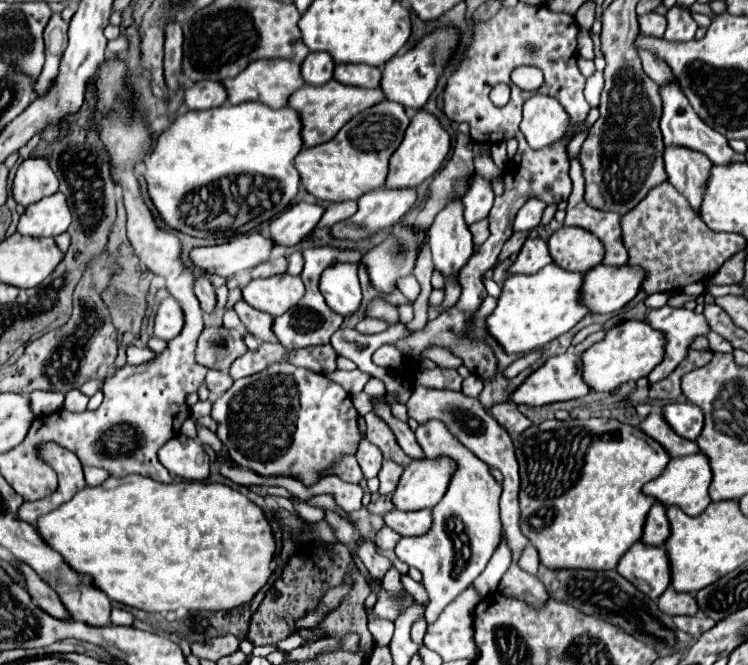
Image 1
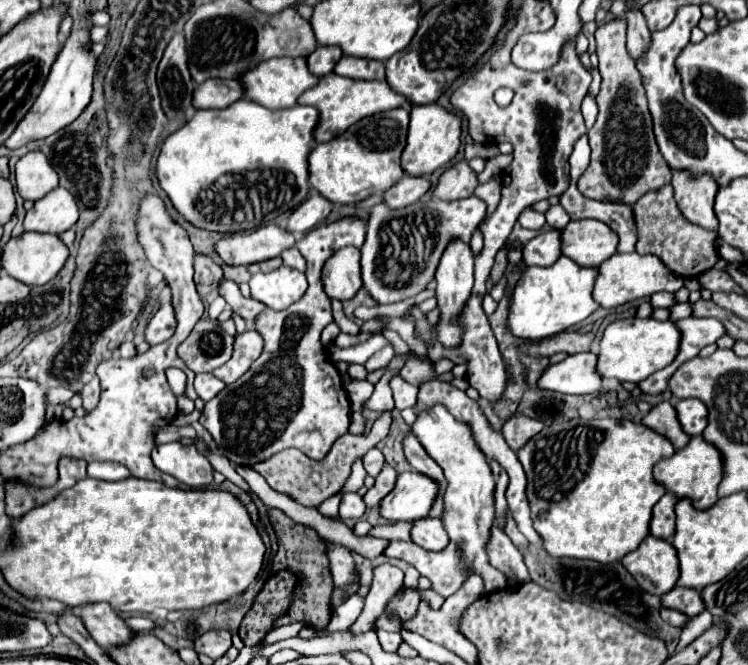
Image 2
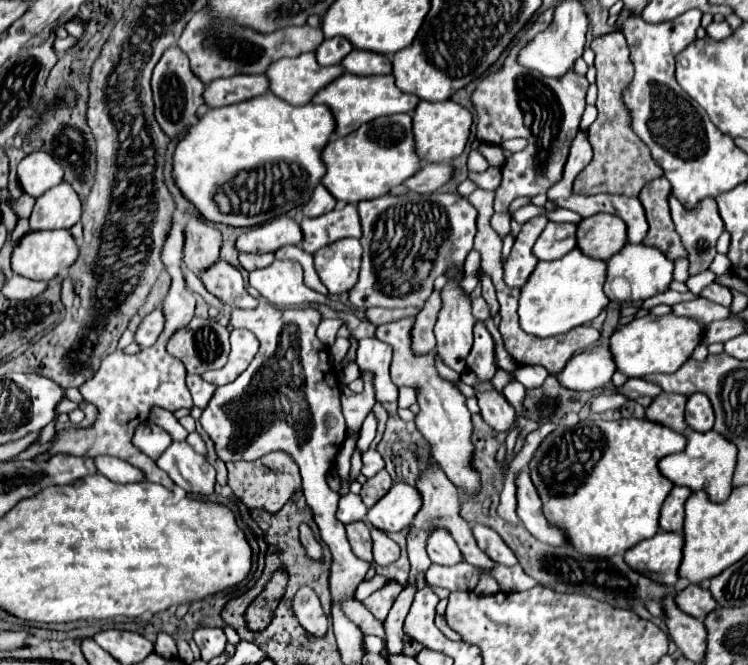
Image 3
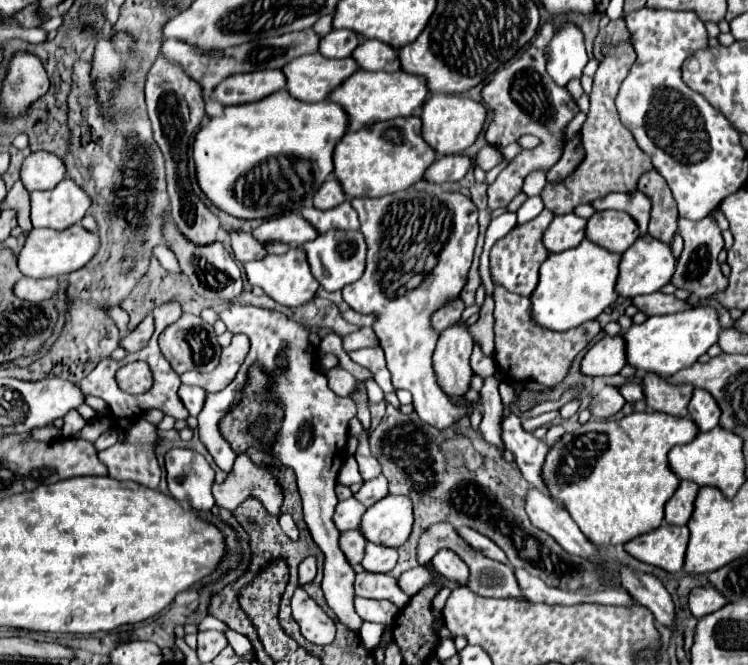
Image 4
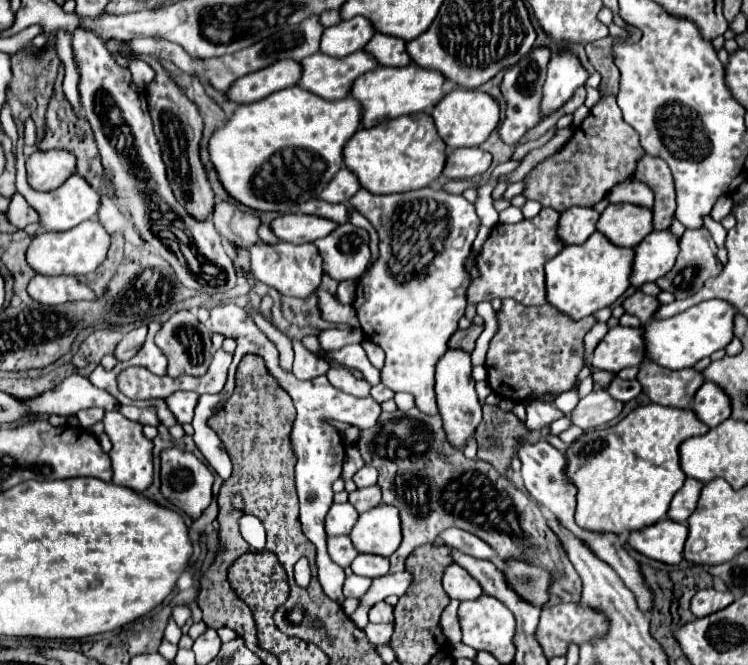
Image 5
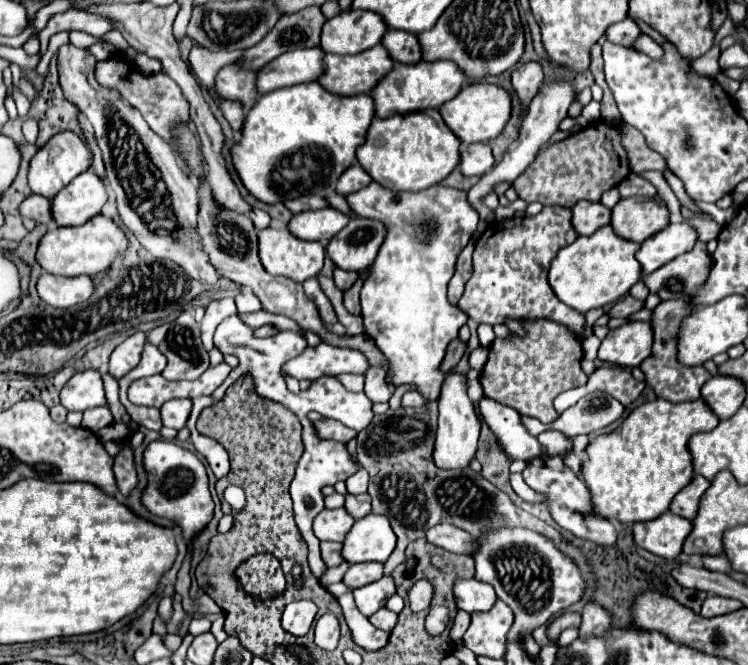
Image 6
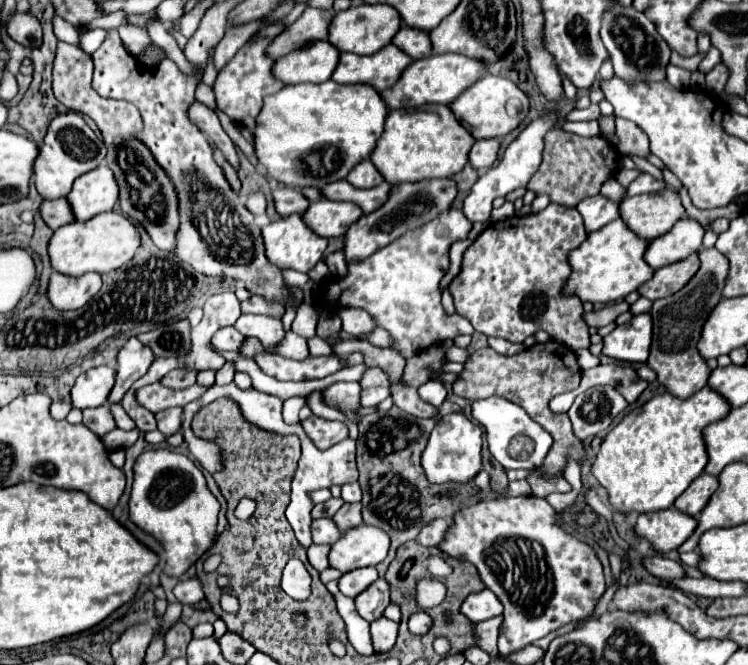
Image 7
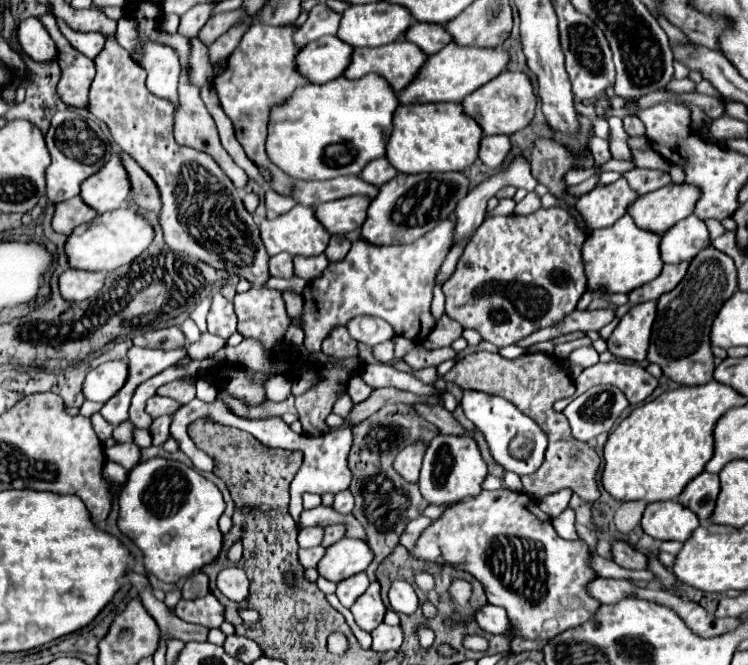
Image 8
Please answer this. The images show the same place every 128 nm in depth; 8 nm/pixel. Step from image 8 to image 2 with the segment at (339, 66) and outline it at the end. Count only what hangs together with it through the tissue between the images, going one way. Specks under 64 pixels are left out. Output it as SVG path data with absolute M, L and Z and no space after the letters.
M206 80L196 86L192 104L194 108L226 108L244 98L244 84L234 80Z

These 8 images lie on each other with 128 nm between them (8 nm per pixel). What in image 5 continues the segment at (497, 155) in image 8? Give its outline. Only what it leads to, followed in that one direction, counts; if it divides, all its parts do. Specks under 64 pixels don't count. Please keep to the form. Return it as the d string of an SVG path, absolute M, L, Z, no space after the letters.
M458 148L456 152L448 154L446 166L444 166L444 176L446 178L474 178L482 176L492 164L490 152L484 152L482 148Z

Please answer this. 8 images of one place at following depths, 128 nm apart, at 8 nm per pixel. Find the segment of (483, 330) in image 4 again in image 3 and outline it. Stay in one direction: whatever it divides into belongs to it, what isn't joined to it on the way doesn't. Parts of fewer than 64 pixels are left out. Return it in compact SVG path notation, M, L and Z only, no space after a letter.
M484 274L480 286L482 286L482 298L488 302L490 316L494 318L494 316L498 314L498 300L496 300L496 290L494 290L494 286L492 286L492 280L488 280L488 276Z

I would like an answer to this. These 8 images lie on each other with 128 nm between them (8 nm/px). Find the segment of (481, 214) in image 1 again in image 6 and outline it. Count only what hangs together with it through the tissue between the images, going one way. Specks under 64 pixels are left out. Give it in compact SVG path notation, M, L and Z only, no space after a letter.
M372 182L370 186L348 194L346 202L360 218L376 218L388 226L388 236L374 264L368 268L366 280L360 290L366 334L374 338L376 346L392 364L392 380L388 380L390 384L402 386L406 382L414 382L420 394L424 394L428 400L436 400L444 380L444 374L438 370L444 358L444 350L468 320L468 316L458 306L452 306L446 300L446 286L454 274L456 258L472 238L480 218L468 204L466 192L444 186L432 186L424 192L396 192Z

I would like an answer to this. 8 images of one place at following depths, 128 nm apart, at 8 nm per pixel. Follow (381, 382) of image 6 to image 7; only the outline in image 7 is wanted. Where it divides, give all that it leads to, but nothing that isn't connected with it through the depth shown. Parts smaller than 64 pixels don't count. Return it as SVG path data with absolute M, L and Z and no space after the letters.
M376 388L363 389L360 394L360 403L363 407L376 406L390 396L389 388Z

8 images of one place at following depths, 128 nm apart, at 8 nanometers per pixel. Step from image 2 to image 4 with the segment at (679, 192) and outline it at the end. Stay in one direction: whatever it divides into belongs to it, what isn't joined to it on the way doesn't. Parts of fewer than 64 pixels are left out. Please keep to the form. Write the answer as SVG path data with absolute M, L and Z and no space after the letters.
M710 216L700 220L700 222L680 218L678 220L678 230L680 230L682 238L684 238L684 250L682 250L682 254L678 258L676 272L674 272L670 282L676 288L688 290L690 294L700 296L700 298L706 298L706 296L710 296L710 294L714 294L718 290L724 290L726 276L722 274L720 264L718 264L718 254L724 248L724 240L722 240L722 234L720 234L720 228L716 226L716 222Z

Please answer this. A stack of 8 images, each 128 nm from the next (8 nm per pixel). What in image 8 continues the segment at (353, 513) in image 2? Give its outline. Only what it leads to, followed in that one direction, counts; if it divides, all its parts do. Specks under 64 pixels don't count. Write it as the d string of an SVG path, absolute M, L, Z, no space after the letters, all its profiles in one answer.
M314 526L314 528L304 528L298 532L298 546L300 548L312 548L312 546L318 546L322 542L322 534L324 530Z

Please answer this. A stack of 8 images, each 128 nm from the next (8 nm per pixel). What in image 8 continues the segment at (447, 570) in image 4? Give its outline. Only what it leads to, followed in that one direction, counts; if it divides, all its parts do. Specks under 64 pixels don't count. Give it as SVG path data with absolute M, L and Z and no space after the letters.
M486 604L484 608L480 608L476 612L476 622L480 624L482 630L490 632L490 634L500 634L500 636L512 636L512 624L504 612L504 608Z

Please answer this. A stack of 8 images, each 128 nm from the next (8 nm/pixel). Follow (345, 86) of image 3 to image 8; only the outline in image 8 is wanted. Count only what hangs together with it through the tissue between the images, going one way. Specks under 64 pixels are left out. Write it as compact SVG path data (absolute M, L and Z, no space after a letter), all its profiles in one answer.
M448 44L440 52L432 54L428 62L422 66L420 74L412 80L412 84L398 94L400 104L414 102L462 102L468 94L496 78L510 62L510 54L498 48L472 48Z

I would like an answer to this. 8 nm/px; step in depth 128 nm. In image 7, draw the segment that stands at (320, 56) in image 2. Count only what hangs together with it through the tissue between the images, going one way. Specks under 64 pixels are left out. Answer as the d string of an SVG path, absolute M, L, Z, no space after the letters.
M364 4L352 6L340 14L334 16L330 24L328 40L332 46L336 46L340 52L352 52L358 55L372 55L378 52L382 46L390 44L394 34L400 30L402 20L396 8L390 8L390 4Z

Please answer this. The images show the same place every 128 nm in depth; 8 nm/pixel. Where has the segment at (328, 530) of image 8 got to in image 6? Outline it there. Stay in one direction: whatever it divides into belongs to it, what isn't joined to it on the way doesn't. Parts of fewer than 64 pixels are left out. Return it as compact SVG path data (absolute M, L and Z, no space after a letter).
M346 494L344 510L346 510L350 516L354 516L356 520L368 516L368 514L370 514L370 496L368 496L368 494L358 494L358 496Z

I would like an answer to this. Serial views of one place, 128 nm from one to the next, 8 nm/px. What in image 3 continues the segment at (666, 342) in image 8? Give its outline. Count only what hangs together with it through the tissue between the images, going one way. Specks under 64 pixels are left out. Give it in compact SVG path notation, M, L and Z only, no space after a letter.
M662 392L646 408L646 418L654 420L658 424L666 424L668 428L674 428L676 432L684 434L688 430L688 424L684 420L686 400L688 398L684 394L666 394L666 392Z

